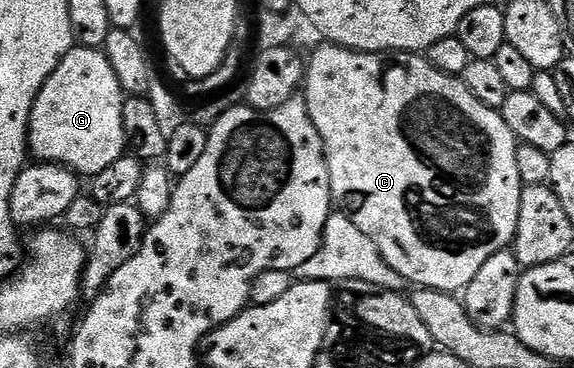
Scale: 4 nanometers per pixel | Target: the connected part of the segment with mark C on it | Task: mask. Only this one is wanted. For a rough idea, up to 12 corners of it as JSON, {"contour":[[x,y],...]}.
{"contour":[[457,35],[325,42],[303,97],[334,207],[452,294],[514,241],[502,111]]}

